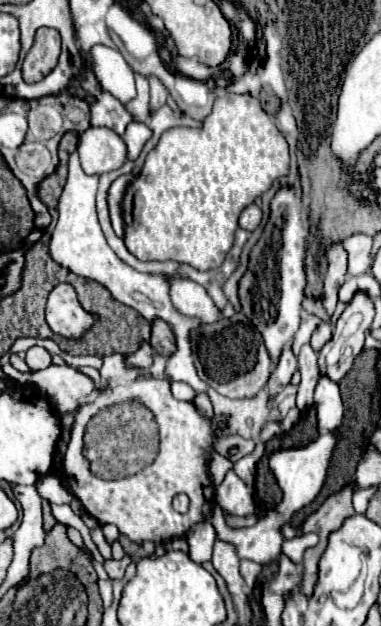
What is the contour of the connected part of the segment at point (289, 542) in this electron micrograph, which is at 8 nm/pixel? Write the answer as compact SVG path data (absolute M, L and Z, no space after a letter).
M314 532L310 534L300 534L300 536L294 536L294 538L284 538L282 542L282 554L288 556L294 564L302 564L302 558L304 558L304 552L312 546L318 544L318 536Z

